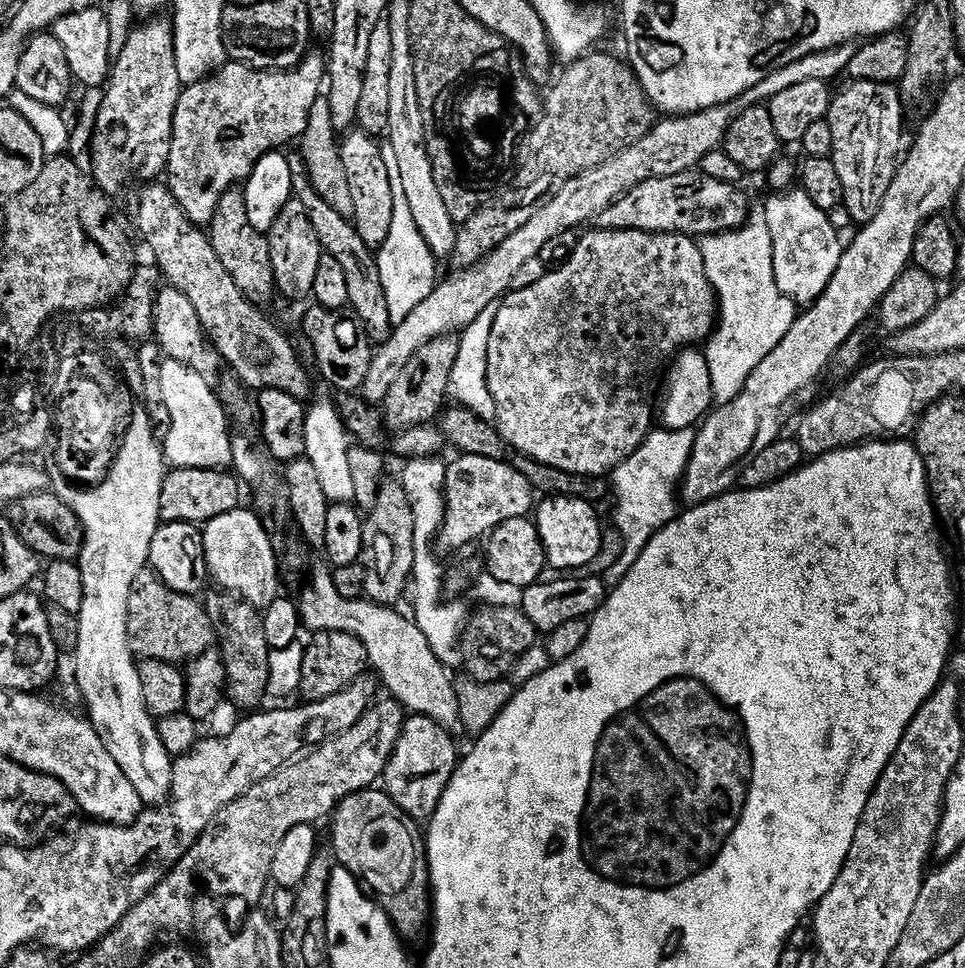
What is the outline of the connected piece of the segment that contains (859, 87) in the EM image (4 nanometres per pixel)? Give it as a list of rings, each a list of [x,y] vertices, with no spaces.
[[[858,80],[848,87],[852,88],[846,89],[837,100],[835,97],[835,99],[831,101],[826,117],[827,123],[832,125],[832,155],[830,159],[834,166],[834,170],[838,170],[838,178],[842,178],[842,190],[844,191],[844,202],[842,205],[843,211],[848,211],[849,218],[857,220],[857,225],[863,226],[872,221],[874,214],[878,214],[878,206],[882,206],[882,198],[886,198],[886,190],[890,190],[890,182],[894,178],[894,174],[898,167],[898,157],[901,155],[900,135],[904,132],[904,112],[906,113],[906,108],[900,99],[899,87],[891,84],[875,84],[874,82]]]

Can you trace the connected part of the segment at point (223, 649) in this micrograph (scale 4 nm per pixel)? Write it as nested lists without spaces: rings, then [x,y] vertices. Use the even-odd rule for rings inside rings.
[[[223,590],[209,591],[202,603],[218,637],[218,651],[226,670],[226,696],[244,710],[256,710],[268,696],[270,656],[272,648],[266,642],[266,626],[261,609],[247,604],[238,596]],[[209,595],[209,596],[208,596]],[[208,596],[208,597],[207,597]],[[220,644],[220,645],[219,645]]]

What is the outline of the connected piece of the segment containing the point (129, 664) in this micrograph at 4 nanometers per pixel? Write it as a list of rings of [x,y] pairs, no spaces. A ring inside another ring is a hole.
[[[144,410],[134,412],[131,413],[123,429],[120,450],[111,461],[113,464],[108,477],[93,486],[90,494],[65,496],[63,499],[74,510],[74,514],[78,514],[84,527],[84,548],[80,551],[78,561],[80,569],[84,571],[82,574],[84,597],[78,622],[78,646],[74,653],[76,659],[74,684],[79,689],[82,704],[88,707],[87,719],[102,735],[106,750],[110,752],[114,761],[118,762],[119,769],[126,774],[126,778],[137,790],[142,804],[164,806],[169,803],[172,794],[174,757],[166,750],[157,721],[146,706],[146,698],[142,694],[138,660],[133,653],[132,645],[128,643],[128,603],[138,574],[149,567],[150,542],[154,542],[154,534],[162,523],[160,503],[166,475],[166,461],[161,441],[156,436],[153,417]]]

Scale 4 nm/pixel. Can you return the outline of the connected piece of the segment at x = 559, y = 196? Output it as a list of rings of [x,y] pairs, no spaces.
[[[841,46],[833,48],[831,52],[819,52],[802,58],[770,74],[762,82],[758,82],[758,86],[754,86],[749,92],[743,92],[728,104],[707,108],[705,112],[697,112],[691,116],[668,118],[665,119],[665,124],[657,123],[652,131],[646,134],[646,138],[642,138],[613,160],[607,160],[602,166],[575,176],[564,189],[553,196],[541,212],[534,214],[534,218],[530,218],[530,222],[526,222],[526,226],[518,230],[518,234],[510,234],[510,238],[506,238],[506,242],[502,242],[502,246],[495,248],[485,260],[461,271],[457,280],[441,279],[430,296],[414,308],[401,325],[393,327],[391,336],[375,349],[370,374],[366,374],[362,389],[363,399],[372,406],[383,405],[384,399],[390,394],[390,386],[398,382],[402,370],[406,370],[406,366],[412,361],[414,354],[422,350],[422,346],[439,336],[463,333],[484,310],[503,300],[513,291],[512,283],[518,270],[530,259],[539,257],[540,251],[551,239],[571,233],[587,220],[588,223],[595,221],[596,216],[602,214],[602,210],[606,210],[630,189],[637,188],[643,180],[654,180],[658,176],[676,176],[680,172],[690,172],[703,165],[704,159],[723,145],[728,128],[740,113],[771,102],[778,94],[782,94],[782,90],[790,86],[798,86],[811,80],[832,82],[839,72],[841,75],[847,69],[852,60],[852,53],[851,47]]]

